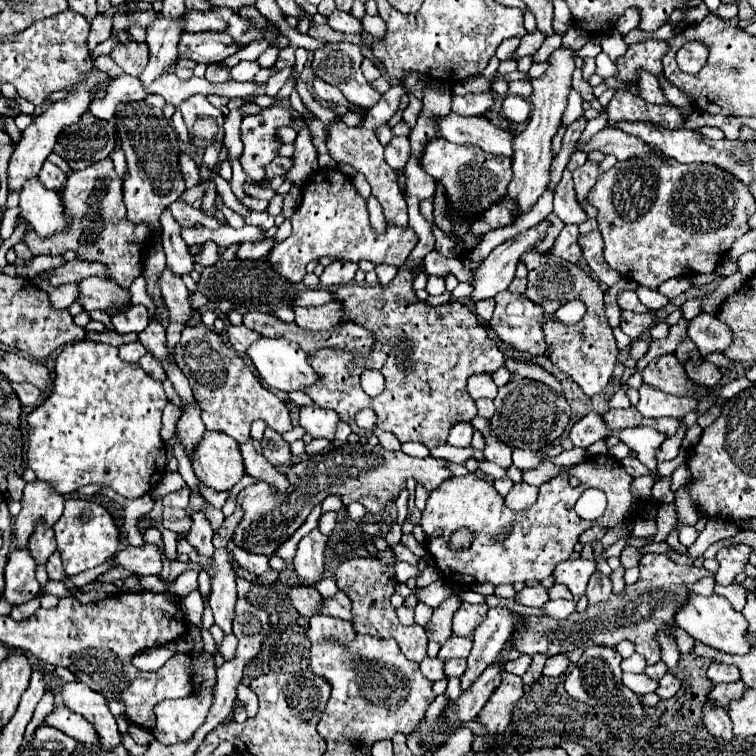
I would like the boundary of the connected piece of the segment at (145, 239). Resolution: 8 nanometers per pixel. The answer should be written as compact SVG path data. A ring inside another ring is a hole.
M105 159L105 161L93 163L91 167L87 167L83 171L69 171L67 173L67 181L57 191L57 195L61 197L65 213L71 215L71 223L63 231L53 233L51 237L37 237L37 233L33 231L33 227L27 223L27 233L23 235L23 243L31 249L31 253L35 257L37 255L63 255L67 249L73 249L77 253L77 259L81 259L81 261L87 261L87 263L99 261L99 263L103 263L107 267L107 271L109 271L107 279L115 281L123 289L129 289L131 283L133 283L133 279L141 275L139 263L143 261L145 247L151 243L153 235L151 235L151 231L149 231L147 225L135 225L135 223L131 223L127 219L125 205L123 205L123 195L121 195L121 179L117 177L113 163L109 159Z

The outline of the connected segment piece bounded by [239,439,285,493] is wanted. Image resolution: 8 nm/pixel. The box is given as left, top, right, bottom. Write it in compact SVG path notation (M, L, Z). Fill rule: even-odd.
M247 439L245 443L239 443L239 451L241 451L247 475L261 481L269 481L269 485L273 485L279 493L285 491L285 475L279 473L263 455L255 451L251 439Z

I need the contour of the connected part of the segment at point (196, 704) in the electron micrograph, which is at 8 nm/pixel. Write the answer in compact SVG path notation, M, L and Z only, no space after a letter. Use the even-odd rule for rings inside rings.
M201 689L185 699L161 701L153 707L155 727L153 735L165 745L177 741L189 741L193 733L203 725L211 707L213 689Z

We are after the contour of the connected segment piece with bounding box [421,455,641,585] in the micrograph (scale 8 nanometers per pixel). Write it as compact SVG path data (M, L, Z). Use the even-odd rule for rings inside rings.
M593 455L593 457L587 457L583 463L571 467L567 473L561 473L561 475L553 477L551 481L543 483L539 487L539 499L535 501L535 505L531 505L525 511L513 511L505 505L503 497L495 491L493 483L477 479L475 475L449 477L427 497L427 507L421 517L421 527L427 535L425 547L431 553L431 557L435 559L437 567L441 569L443 579L451 581L455 585L473 585L473 583L485 583L485 581L491 581L493 585L515 583L515 581L525 583L529 579L543 581L545 577L549 577L553 573L557 563L571 557L573 547L579 541L579 535L583 531L587 531L593 525L603 525L607 529L615 527L617 523L633 519L641 511L641 501L631 493L631 481L633 481L633 477L625 473L625 469L621 467L621 463L617 459L613 459L609 455ZM591 487L597 487L597 489L605 491L605 495L607 495L607 509L597 521L579 519L579 515L573 509L577 499L581 497L581 493ZM457 529L469 529L473 533L471 545L467 549L455 551L449 547L449 539Z

